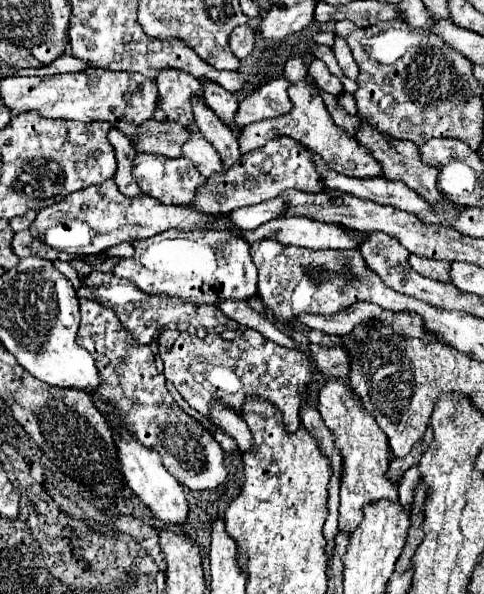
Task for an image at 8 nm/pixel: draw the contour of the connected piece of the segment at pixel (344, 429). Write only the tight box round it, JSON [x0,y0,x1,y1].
[317,380,397,532]

